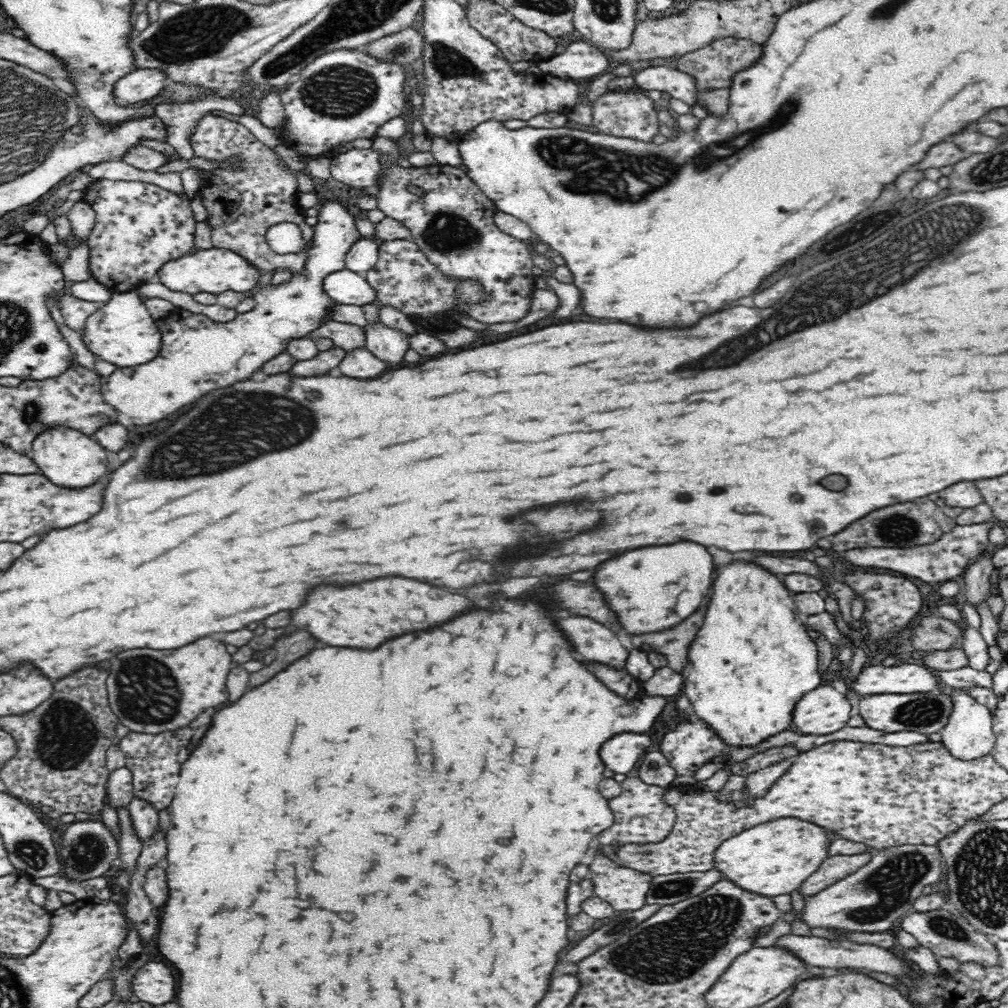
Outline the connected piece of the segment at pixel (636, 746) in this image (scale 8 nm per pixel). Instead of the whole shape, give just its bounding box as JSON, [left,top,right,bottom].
[600,731,650,774]

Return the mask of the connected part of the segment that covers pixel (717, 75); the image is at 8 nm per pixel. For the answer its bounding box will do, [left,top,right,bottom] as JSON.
[677,38,764,91]

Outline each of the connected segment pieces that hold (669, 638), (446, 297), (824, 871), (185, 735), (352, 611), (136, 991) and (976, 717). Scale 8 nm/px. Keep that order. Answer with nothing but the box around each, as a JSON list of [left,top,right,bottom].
[[631,606,706,673],[364,241,491,332],[800,851,872,894],[119,707,217,810],[292,578,476,648],[130,962,176,1006],[939,688,997,760]]

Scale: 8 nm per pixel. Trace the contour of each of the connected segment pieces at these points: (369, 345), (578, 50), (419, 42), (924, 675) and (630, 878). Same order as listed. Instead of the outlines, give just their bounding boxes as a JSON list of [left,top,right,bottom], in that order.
[[365,321,410,366],[539,40,611,79],[361,27,424,68],[851,663,944,695],[590,859,652,912]]

